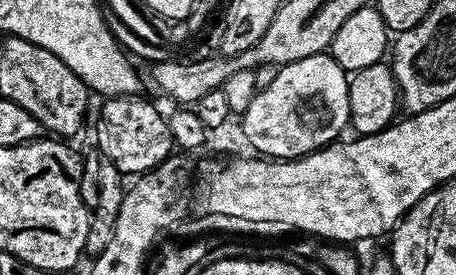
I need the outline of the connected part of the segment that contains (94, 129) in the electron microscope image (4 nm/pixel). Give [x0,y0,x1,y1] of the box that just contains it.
[79,92,125,258]

